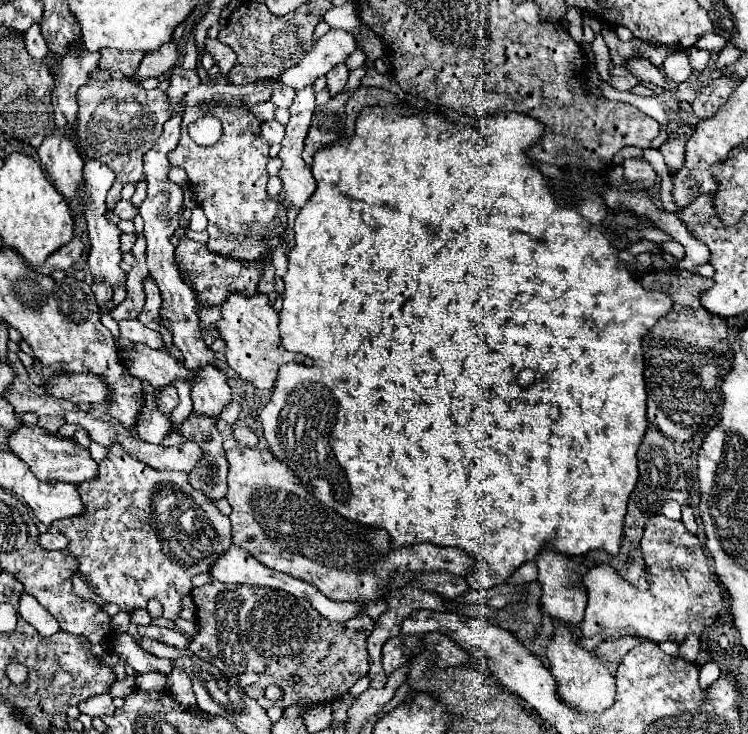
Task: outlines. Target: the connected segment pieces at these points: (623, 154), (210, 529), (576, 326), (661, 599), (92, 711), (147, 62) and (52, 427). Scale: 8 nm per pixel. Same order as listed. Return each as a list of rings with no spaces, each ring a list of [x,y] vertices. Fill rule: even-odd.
[[[621,148],[621,152],[617,152],[617,156],[613,156],[615,165],[622,165],[625,159],[639,158],[643,156],[641,148]]]
[[[113,444],[113,446],[109,448],[107,458],[105,458],[103,462],[98,463],[97,474],[99,474],[97,480],[85,480],[85,482],[81,482],[81,484],[77,484],[77,490],[79,490],[81,500],[83,500],[87,512],[85,512],[83,516],[59,519],[53,524],[55,528],[59,528],[69,539],[67,550],[71,552],[71,556],[77,558],[81,578],[95,590],[95,594],[97,594],[103,602],[113,602],[113,604],[117,604],[123,612],[133,612],[133,610],[137,610],[137,608],[145,608],[147,602],[149,602],[151,598],[155,598],[155,600],[159,600],[159,602],[163,604],[163,616],[165,616],[167,620],[177,620],[177,618],[179,618],[179,610],[181,610],[181,600],[183,600],[183,596],[187,596],[187,594],[193,590],[191,578],[197,576],[197,574],[201,574],[201,572],[207,572],[207,570],[215,564],[215,560],[221,556],[221,552],[225,552],[225,550],[231,546],[231,524],[229,524],[229,518],[223,516],[211,500],[207,500],[201,492],[197,492],[197,490],[187,482],[187,474],[185,474],[185,472],[159,472],[159,470],[153,470],[153,468],[137,462],[135,458],[131,458],[119,444]]]
[[[363,108],[361,116],[357,118],[355,124],[355,134],[349,140],[341,140],[339,144],[331,144],[323,150],[319,150],[315,154],[315,162],[313,162],[313,176],[317,180],[317,190],[315,196],[311,196],[311,200],[307,200],[305,208],[299,210],[299,216],[295,220],[295,246],[289,252],[289,266],[287,272],[283,276],[285,282],[285,294],[283,294],[283,308],[279,312],[279,330],[281,330],[281,340],[283,346],[291,352],[301,352],[309,358],[313,358],[313,366],[305,368],[301,364],[285,364],[279,368],[273,392],[271,392],[271,400],[269,404],[261,410],[261,422],[263,422],[263,436],[269,444],[269,450],[273,452],[273,456],[277,460],[281,460],[285,466],[289,466],[293,470],[293,474],[297,474],[297,478],[301,478],[301,484],[305,488],[309,488],[309,492],[313,492],[313,496],[333,508],[337,514],[341,514],[345,520],[357,522],[365,528],[381,528],[385,532],[389,532],[391,536],[391,546],[393,548],[401,548],[401,546],[411,546],[411,544],[419,544],[419,542],[431,542],[435,546],[457,546],[461,550],[465,550],[469,556],[473,556],[476,561],[475,568],[465,576],[467,584],[471,588],[481,588],[481,590],[489,590],[497,584],[503,584],[523,562],[529,562],[533,558],[539,556],[539,552],[543,550],[543,546],[549,546],[561,554],[567,556],[581,556],[593,550],[603,550],[609,554],[619,554],[621,548],[621,536],[623,536],[623,524],[625,524],[625,514],[627,514],[627,500],[629,494],[633,492],[637,480],[639,480],[639,470],[637,470],[637,448],[643,440],[645,428],[647,428],[647,416],[645,416],[645,400],[647,400],[647,392],[645,392],[645,380],[643,380],[643,348],[641,348],[641,338],[647,334],[647,328],[653,326],[661,316],[665,316],[665,312],[669,312],[673,308],[673,300],[663,294],[663,292],[649,292],[645,288],[641,288],[639,282],[633,280],[633,276],[625,270],[623,262],[617,258],[617,252],[621,248],[615,248],[609,244],[613,234],[605,234],[599,228],[595,228],[593,224],[589,224],[587,220],[583,220],[583,216],[579,216],[579,212],[575,208],[563,208],[559,206],[549,190],[547,178],[533,168],[531,158],[527,158],[525,150],[535,144],[543,134],[543,124],[537,120],[531,120],[525,114],[517,114],[517,112],[501,112],[497,116],[485,118],[483,120],[483,128],[471,128],[471,126],[463,126],[463,124],[455,124],[445,120],[441,114],[431,114],[425,110],[419,110],[413,116],[401,116],[397,108]],[[529,368],[533,372],[533,382],[529,386],[521,386],[517,382],[517,376],[521,370]]]
[[[663,516],[649,518],[645,524],[643,532],[643,558],[645,558],[645,570],[647,570],[647,580],[649,580],[649,592],[639,594],[635,587],[621,578],[611,566],[595,566],[591,568],[583,582],[587,588],[587,610],[585,618],[579,624],[581,636],[591,638],[601,634],[603,640],[617,640],[623,636],[639,636],[643,640],[651,640],[661,644],[663,640],[673,640],[681,644],[689,634],[695,634],[697,638],[703,640],[703,646],[713,648],[717,642],[711,636],[711,628],[715,626],[719,618],[719,610],[723,608],[723,594],[719,588],[719,582],[715,576],[711,576],[709,566],[707,566],[707,556],[701,548],[701,542],[695,534],[691,534],[683,522],[675,522]]]
[[[101,694],[101,696],[91,696],[85,704],[79,704],[79,710],[89,716],[109,716],[114,714],[116,708],[109,694]]]
[[[173,42],[163,44],[157,52],[147,52],[137,68],[137,72],[131,76],[135,80],[145,80],[145,78],[155,78],[159,74],[169,72],[177,64],[177,48]]]
[[[45,416],[45,418],[39,418],[37,426],[45,428],[45,432],[55,434],[55,432],[57,432],[57,430],[63,426],[63,420],[61,420],[61,418],[57,418],[57,416]]]

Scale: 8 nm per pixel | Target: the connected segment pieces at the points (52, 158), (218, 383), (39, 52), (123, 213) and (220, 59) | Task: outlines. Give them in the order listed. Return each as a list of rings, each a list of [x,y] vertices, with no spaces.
[[[55,130],[53,136],[45,138],[37,154],[47,176],[51,178],[55,188],[63,194],[75,218],[75,214],[83,210],[83,200],[79,196],[79,188],[83,182],[83,160],[73,148],[75,146],[71,144],[71,140],[61,136],[59,130]]]
[[[205,366],[197,374],[197,382],[191,388],[191,398],[193,398],[191,414],[209,416],[217,422],[223,408],[231,402],[231,388],[227,386],[225,374],[215,366]]]
[[[39,22],[33,24],[25,32],[23,40],[25,40],[25,48],[27,48],[27,52],[29,52],[29,56],[33,60],[45,60],[45,56],[47,56],[47,44],[45,44],[45,38],[43,38],[43,34],[39,30]]]
[[[121,200],[121,202],[113,208],[113,212],[115,212],[119,218],[127,218],[127,220],[131,220],[131,218],[137,214],[137,208],[135,208],[131,202]]]
[[[207,40],[205,48],[213,54],[213,60],[219,66],[221,74],[229,74],[229,70],[235,66],[235,58],[237,58],[235,52],[229,46],[221,44],[219,40]]]

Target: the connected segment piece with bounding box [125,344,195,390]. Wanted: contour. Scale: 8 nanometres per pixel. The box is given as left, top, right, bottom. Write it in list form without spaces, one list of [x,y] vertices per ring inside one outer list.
[[[135,344],[125,348],[125,354],[133,358],[131,364],[127,364],[127,370],[133,374],[133,378],[147,380],[153,390],[167,388],[177,380],[185,380],[189,384],[195,382],[195,376],[163,350],[151,350],[147,346]]]

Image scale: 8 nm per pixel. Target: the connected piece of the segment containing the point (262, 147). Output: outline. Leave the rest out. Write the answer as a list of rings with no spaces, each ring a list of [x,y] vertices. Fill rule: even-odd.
[[[201,106],[187,108],[185,114],[183,114],[183,122],[181,122],[179,144],[173,152],[169,152],[167,160],[169,160],[171,166],[179,166],[187,172],[187,178],[193,186],[197,202],[205,210],[205,216],[209,220],[209,224],[207,224],[207,232],[209,232],[207,248],[209,248],[209,252],[215,252],[215,254],[225,256],[225,258],[241,260],[241,262],[267,260],[279,248],[279,244],[283,244],[283,236],[285,236],[285,230],[287,230],[287,220],[285,220],[285,224],[281,224],[281,228],[277,228],[277,216],[281,216],[281,210],[285,210],[285,208],[281,208],[279,198],[271,198],[267,194],[269,174],[267,174],[265,166],[269,162],[269,142],[259,136],[261,122],[249,112],[249,108],[215,106],[209,112],[217,120],[221,120],[221,124],[223,124],[221,138],[213,146],[197,146],[187,134],[187,122],[193,122],[193,120],[201,118],[203,110],[201,110]]]

